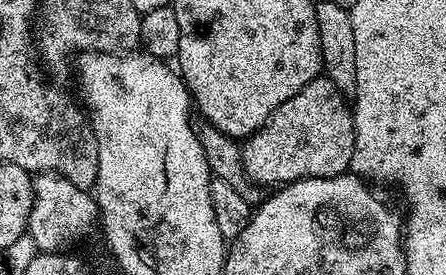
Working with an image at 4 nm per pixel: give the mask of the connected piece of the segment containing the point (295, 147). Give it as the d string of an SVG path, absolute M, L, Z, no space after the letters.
M321 74L302 86L294 98L282 102L267 122L243 141L240 157L244 173L257 186L283 186L293 180L342 176L351 169L355 137L349 97Z

